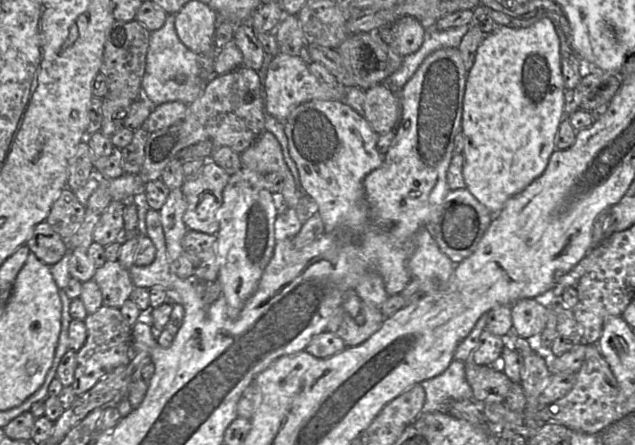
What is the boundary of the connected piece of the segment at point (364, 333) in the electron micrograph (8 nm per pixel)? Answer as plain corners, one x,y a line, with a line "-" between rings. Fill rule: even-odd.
361,300
361,308
365,312
365,321
358,324
343,307
338,307
329,320
326,330
336,333
345,346
356,346
376,332
384,320
383,314
371,313

